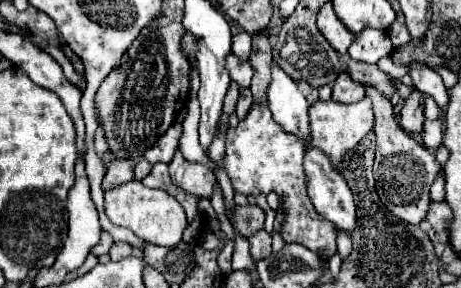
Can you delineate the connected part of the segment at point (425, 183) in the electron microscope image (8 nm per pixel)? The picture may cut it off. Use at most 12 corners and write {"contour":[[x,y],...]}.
{"contour":[[375,111],[375,183],[399,219],[419,225],[439,171],[435,153],[395,121]]}

